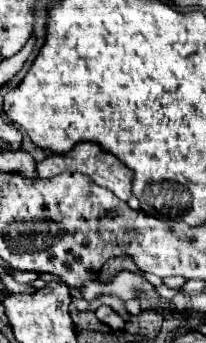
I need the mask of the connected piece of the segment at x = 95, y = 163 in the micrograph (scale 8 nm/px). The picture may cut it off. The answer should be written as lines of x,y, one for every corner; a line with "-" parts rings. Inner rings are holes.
78,143
78,145
74,145
74,149
72,149
70,153
66,153
66,155
48,155
44,161
40,161
40,163
36,165
36,171
38,171
38,175
40,175
42,179
44,179
44,177
54,177
54,175
60,175
60,173
66,173
66,171
78,171
78,173
84,173
84,175
88,175
90,179
94,179
96,185
110,189
110,191
112,191
118,199
122,199
122,201
128,201
128,199
132,197
130,187
132,187
132,177
134,177
134,173
132,173
120,159
116,159
114,155
102,153
96,143

